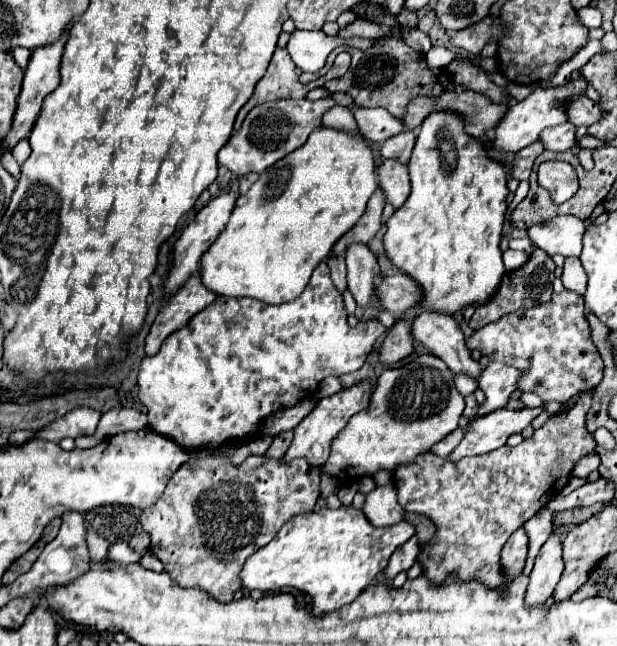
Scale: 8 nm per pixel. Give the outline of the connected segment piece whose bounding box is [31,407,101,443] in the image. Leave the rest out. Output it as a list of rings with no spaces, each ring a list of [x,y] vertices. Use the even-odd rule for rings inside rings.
[[[79,407],[69,411],[65,417],[55,419],[53,423],[41,427],[39,431],[35,431],[35,435],[31,437],[35,439],[43,439],[43,441],[53,441],[53,443],[61,443],[61,439],[65,437],[81,437],[81,435],[93,435],[97,429],[97,423],[101,419],[101,413],[89,407]]]

